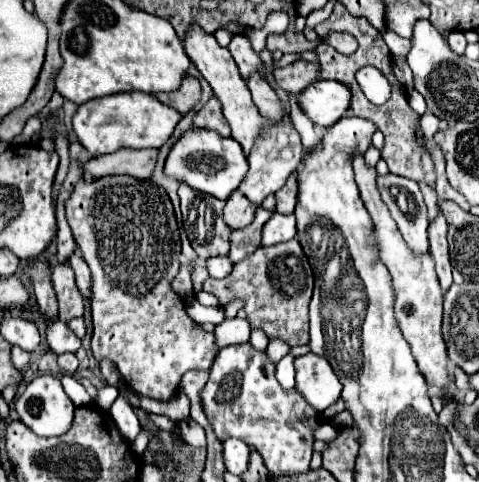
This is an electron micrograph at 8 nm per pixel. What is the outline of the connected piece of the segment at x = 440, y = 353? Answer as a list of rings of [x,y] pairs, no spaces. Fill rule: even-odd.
[[[357,154],[353,158],[353,170],[355,170],[355,182],[359,186],[361,192],[361,200],[367,208],[367,212],[373,218],[375,224],[375,234],[377,234],[377,248],[379,248],[379,256],[383,260],[383,264],[389,268],[391,278],[393,278],[393,288],[395,288],[395,318],[397,324],[405,336],[405,340],[409,342],[413,356],[419,364],[419,370],[423,372],[427,384],[431,388],[439,388],[441,396],[447,398],[447,406],[453,410],[455,414],[455,406],[453,406],[453,398],[457,388],[455,382],[451,378],[449,372],[449,358],[447,358],[447,348],[441,336],[441,316],[443,316],[443,292],[435,274],[435,262],[429,254],[425,256],[413,256],[413,252],[407,248],[405,240],[401,238],[395,220],[391,218],[385,202],[381,200],[379,192],[377,192],[377,172],[375,168],[367,166],[363,156]]]

